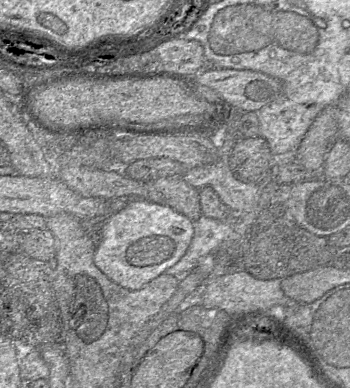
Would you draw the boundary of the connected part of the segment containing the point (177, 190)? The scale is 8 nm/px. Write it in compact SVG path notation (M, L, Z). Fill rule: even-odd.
M171 175L166 177L160 177L153 181L140 181L145 182L144 184L144 197L137 197L137 198L145 198L151 202L166 205L174 209L175 211L185 215L189 218L192 222L197 220L201 215L201 207L200 207L200 200L199 200L199 189L196 189L189 185L181 175Z

